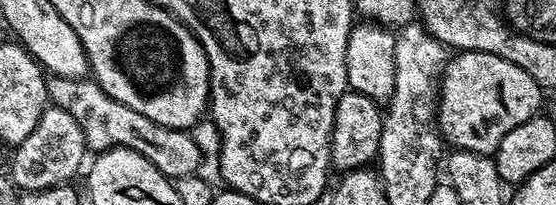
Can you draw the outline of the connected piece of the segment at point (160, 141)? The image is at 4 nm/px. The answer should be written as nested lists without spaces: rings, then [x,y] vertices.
[[[47,77],[46,97],[53,105],[70,113],[76,124],[80,124],[91,151],[101,152],[111,146],[123,146],[132,152],[140,152],[140,156],[147,158],[165,178],[171,180],[197,171],[199,152],[191,133],[161,126],[148,120],[148,116],[140,116],[140,112],[132,112],[128,104],[112,100],[112,96],[105,94],[93,80]]]

